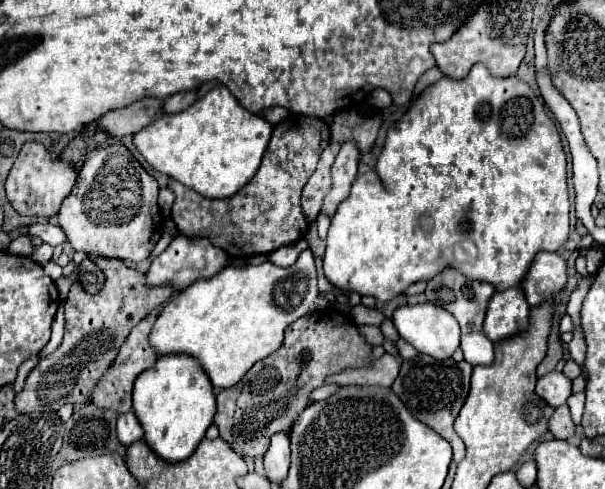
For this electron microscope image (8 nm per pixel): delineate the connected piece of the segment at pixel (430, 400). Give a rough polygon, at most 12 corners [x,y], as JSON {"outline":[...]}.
{"outline":[[429,355],[403,361],[391,385],[407,409],[453,447],[471,365]]}

